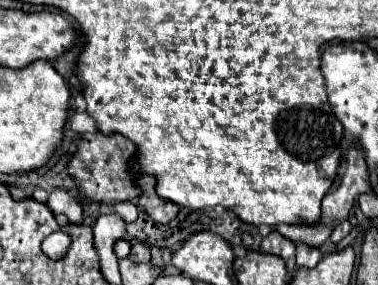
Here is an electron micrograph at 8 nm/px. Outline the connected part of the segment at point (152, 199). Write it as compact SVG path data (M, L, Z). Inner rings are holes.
M141 175L139 177L139 187L143 189L143 195L139 197L139 203L143 205L145 213L149 217L153 217L157 223L171 223L177 217L181 207L171 203L171 201L161 199L155 191L155 185L157 185L157 179L153 175Z

